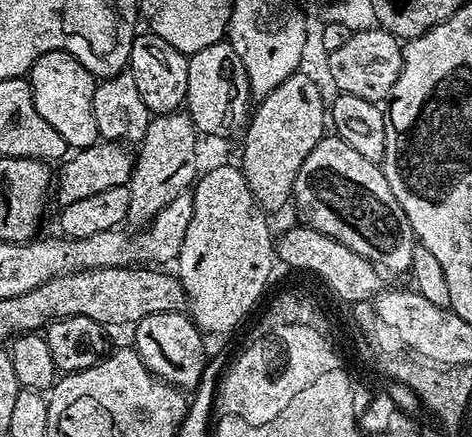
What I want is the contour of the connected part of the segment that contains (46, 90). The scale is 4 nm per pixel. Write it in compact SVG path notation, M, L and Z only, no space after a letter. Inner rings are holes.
M57 49L48 51L36 59L36 63L28 74L32 99L36 103L36 111L44 115L44 119L60 134L60 139L71 150L86 149L99 140L96 127L96 111L92 111L92 99L96 79L68 51Z

